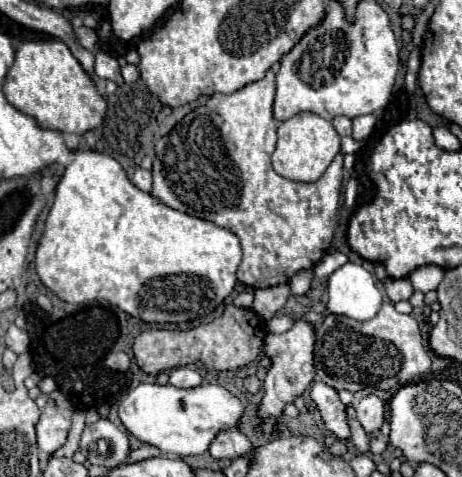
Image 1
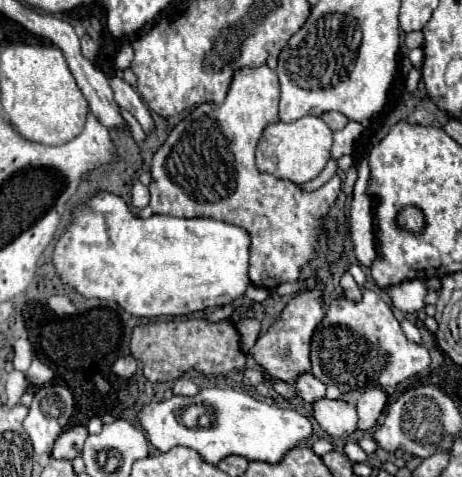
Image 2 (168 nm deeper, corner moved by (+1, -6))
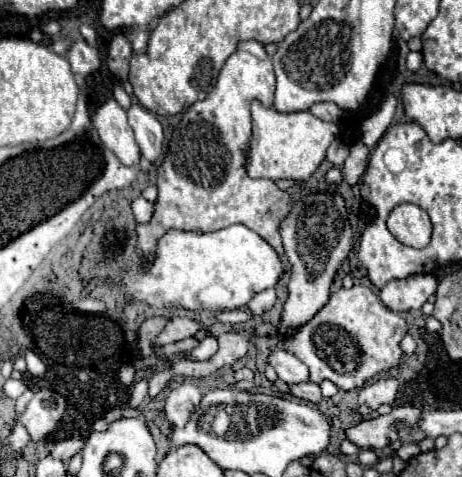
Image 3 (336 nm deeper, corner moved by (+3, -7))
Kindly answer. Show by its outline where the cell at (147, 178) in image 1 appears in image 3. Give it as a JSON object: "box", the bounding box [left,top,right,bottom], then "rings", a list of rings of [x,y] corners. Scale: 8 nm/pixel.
{"box":[133,196,153,224],"rings":[[[143,196],[133,202],[133,214],[137,224],[147,224],[153,218],[153,204],[149,204]]]}

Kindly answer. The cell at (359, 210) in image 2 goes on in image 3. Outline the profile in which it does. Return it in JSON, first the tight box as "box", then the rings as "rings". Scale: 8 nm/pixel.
{"box":[361,96,399,146],"rings":[[[385,96],[385,100],[377,106],[377,110],[363,120],[363,124],[361,124],[361,140],[367,146],[375,146],[379,142],[379,138],[387,132],[391,120],[393,120],[397,104],[399,102],[397,102],[395,96]]]}

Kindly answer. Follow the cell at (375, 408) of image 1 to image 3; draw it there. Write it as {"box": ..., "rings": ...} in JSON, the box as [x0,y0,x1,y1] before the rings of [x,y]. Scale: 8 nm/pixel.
{"box":[359,376,401,410],"rings":[[[383,376],[383,378],[375,378],[375,382],[367,382],[361,390],[359,390],[359,404],[369,406],[373,410],[377,410],[381,404],[391,404],[397,396],[401,388],[401,382],[393,376]]]}

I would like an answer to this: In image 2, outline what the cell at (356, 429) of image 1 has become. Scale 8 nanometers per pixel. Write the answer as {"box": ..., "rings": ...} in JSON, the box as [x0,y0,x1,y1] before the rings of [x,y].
{"box":[313,399,357,437],"rings":[[[321,399],[315,403],[313,411],[315,421],[331,437],[337,437],[337,433],[353,433],[357,429],[355,405],[349,405],[345,401]]]}

